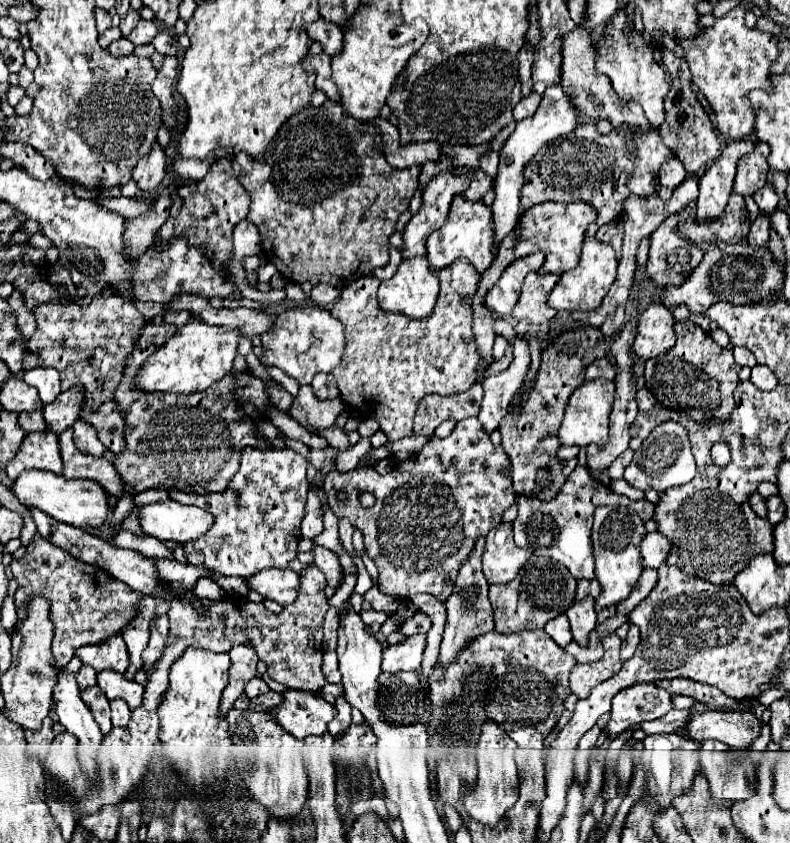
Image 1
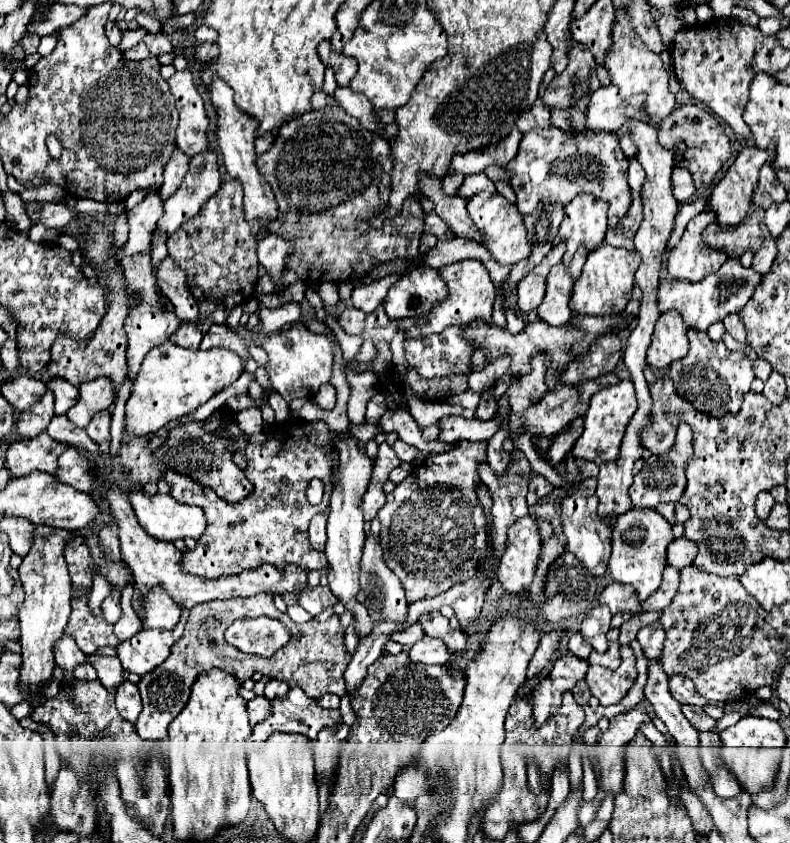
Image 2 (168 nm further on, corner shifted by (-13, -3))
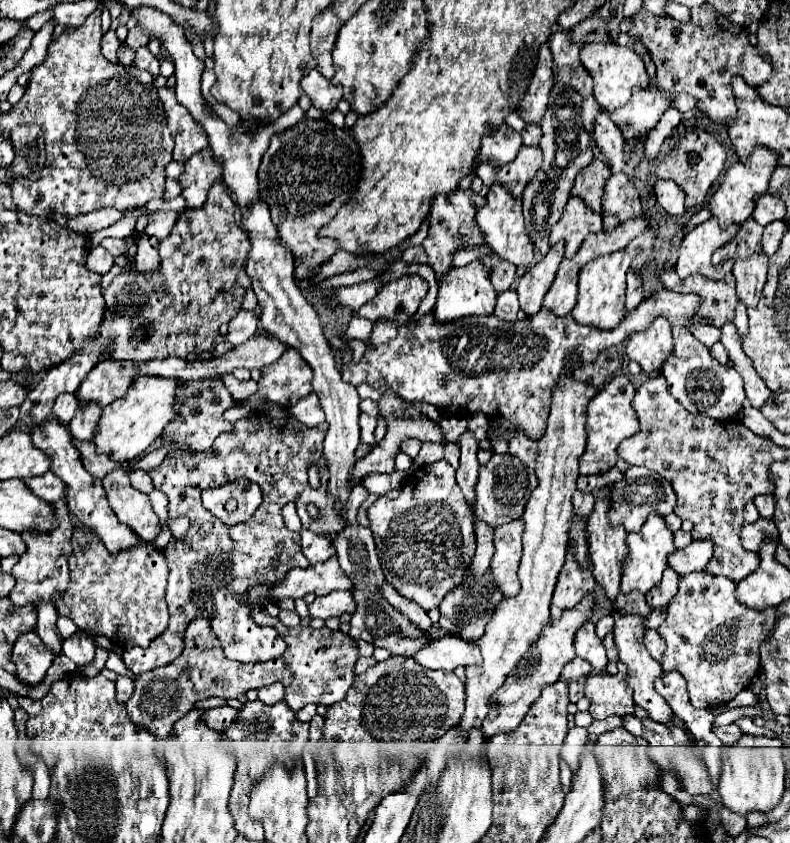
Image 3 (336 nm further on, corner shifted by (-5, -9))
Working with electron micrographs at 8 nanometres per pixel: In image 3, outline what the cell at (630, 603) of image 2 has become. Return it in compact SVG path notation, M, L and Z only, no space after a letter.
M620 592L614 606L622 614L642 614L642 616L648 616L652 612L652 608L648 606L644 594L640 594L640 592L632 592L632 594L622 594Z

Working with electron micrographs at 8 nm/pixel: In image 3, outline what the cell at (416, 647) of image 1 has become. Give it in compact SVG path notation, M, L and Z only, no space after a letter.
M444 636L436 642L430 642L428 646L424 646L414 660L430 670L444 670L444 672L452 672L458 666L472 666L472 664L480 664L482 656L480 650L474 642L466 642L462 638L454 638L454 636Z

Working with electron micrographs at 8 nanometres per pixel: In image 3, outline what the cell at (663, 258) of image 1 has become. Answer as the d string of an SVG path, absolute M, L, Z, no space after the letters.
M710 218L708 222L696 226L692 232L688 232L678 248L678 262L676 272L680 278L702 274L712 280L722 280L728 272L732 272L734 260L726 260L720 264L712 264L712 254L716 248L724 246L738 234L740 226L732 226L730 230L722 230L716 222L716 218Z

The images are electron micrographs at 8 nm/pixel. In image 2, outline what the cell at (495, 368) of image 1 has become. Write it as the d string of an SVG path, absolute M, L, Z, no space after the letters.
M508 310L508 312L506 312L506 320L508 320L506 330L508 330L510 334L520 334L520 332L522 332L522 328L524 328L524 320L522 320L516 312Z

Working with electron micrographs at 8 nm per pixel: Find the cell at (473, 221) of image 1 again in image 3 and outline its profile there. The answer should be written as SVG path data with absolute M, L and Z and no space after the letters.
M502 184L490 186L490 192L486 196L486 206L482 206L476 214L480 230L486 234L486 244L506 262L512 262L520 268L530 268L534 262L534 244L528 238L524 230L524 218L522 218L522 200L514 198L508 188Z

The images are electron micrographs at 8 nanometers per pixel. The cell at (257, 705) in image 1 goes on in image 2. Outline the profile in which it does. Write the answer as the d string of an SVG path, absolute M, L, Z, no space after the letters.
M256 696L254 700L248 702L248 714L250 714L250 724L256 726L260 720L266 720L272 714L272 702L264 696Z

